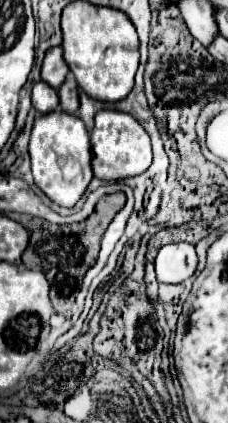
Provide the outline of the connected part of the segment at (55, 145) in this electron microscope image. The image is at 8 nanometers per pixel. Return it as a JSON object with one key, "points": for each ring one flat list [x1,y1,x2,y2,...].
{"points":[[63,110,37,116,31,130,29,154,31,154,35,184,43,190,43,194,59,206,67,206,67,208,75,206,93,178,89,134,85,130,83,120]]}

